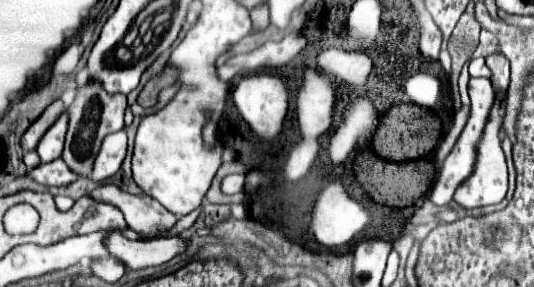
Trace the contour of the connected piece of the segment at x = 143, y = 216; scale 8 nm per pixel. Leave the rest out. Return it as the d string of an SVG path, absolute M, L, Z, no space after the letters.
M100 185L92 191L92 197L114 203L124 213L128 227L138 231L142 237L156 237L160 231L170 231L178 223L178 217L156 203L156 199L148 195L124 193L116 185Z

